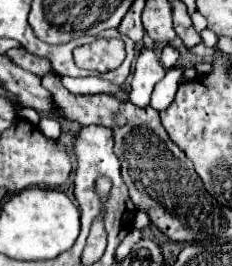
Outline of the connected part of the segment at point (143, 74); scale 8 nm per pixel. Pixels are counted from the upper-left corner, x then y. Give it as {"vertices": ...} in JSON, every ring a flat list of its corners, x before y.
{"vertices":[[144,49,134,67,134,77,132,77,132,91,130,91,130,101,136,107,146,107,150,103,150,93,154,85,164,77,166,69,156,57,152,49]]}

